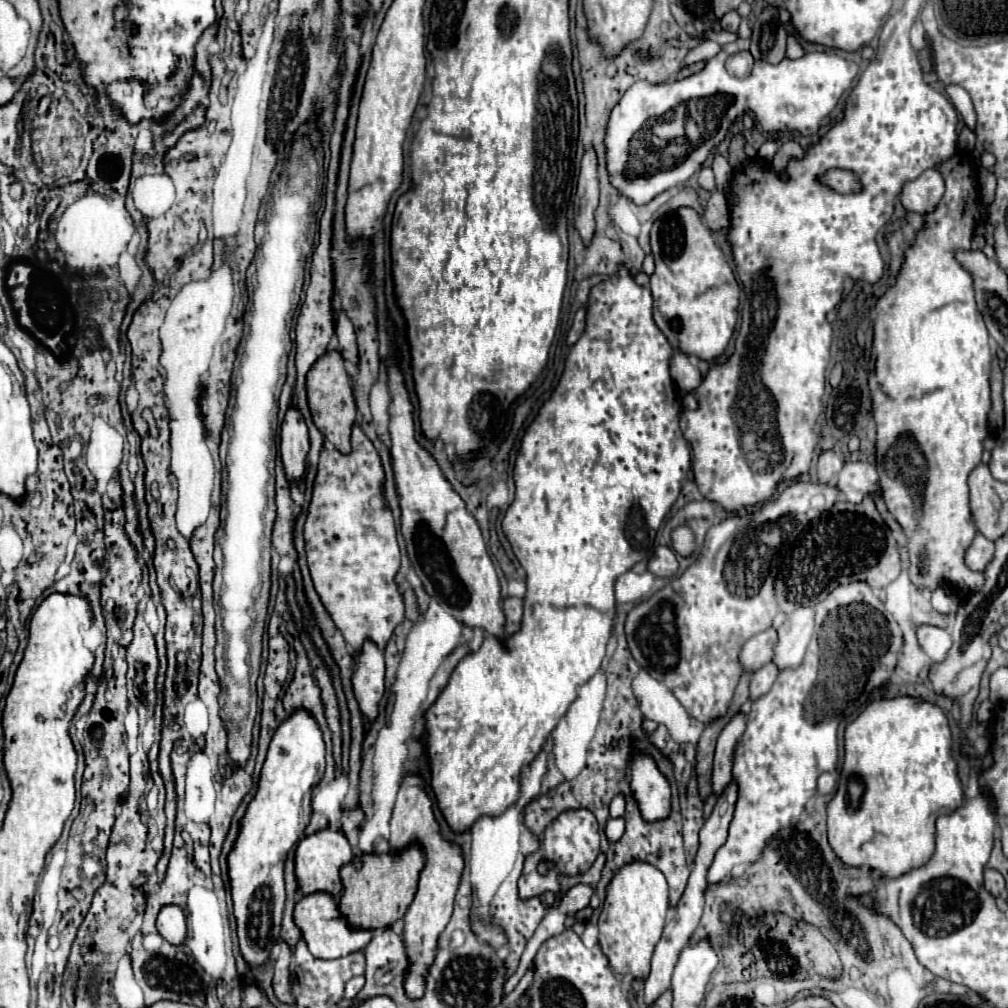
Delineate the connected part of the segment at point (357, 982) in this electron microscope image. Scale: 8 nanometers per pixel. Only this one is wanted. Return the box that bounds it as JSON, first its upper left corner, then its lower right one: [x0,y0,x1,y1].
[344,977,364,999]

